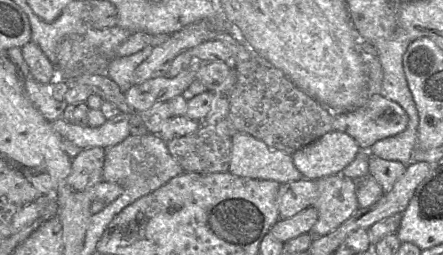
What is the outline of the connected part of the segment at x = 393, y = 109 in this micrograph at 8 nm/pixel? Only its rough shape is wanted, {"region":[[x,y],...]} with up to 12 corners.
{"region":[[372,94],[358,109],[334,113],[333,130],[369,151],[403,132],[399,104]]}

